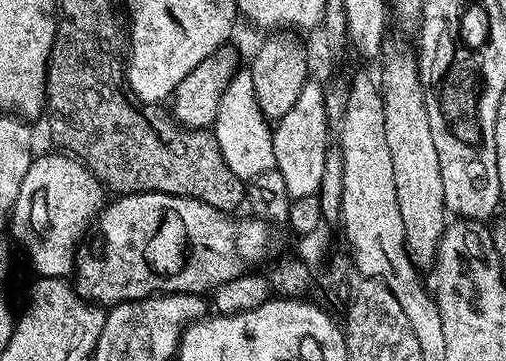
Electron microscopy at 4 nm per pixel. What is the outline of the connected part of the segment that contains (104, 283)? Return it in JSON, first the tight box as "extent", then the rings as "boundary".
{"extent":[75,193,270,307],"boundary":[[[126,193],[114,196],[102,208],[99,214],[99,222],[101,221],[101,257],[89,257],[86,261],[81,261],[77,265],[77,281],[75,280],[77,294],[85,301],[92,301],[98,307],[112,307],[124,301],[138,301],[144,297],[155,297],[163,293],[196,293],[205,295],[210,291],[217,290],[229,280],[245,275],[249,269],[248,265],[259,264],[269,253],[270,226],[266,222],[256,219],[232,221],[233,219],[230,214],[221,213],[215,207],[190,197],[167,195],[166,193]]]}

